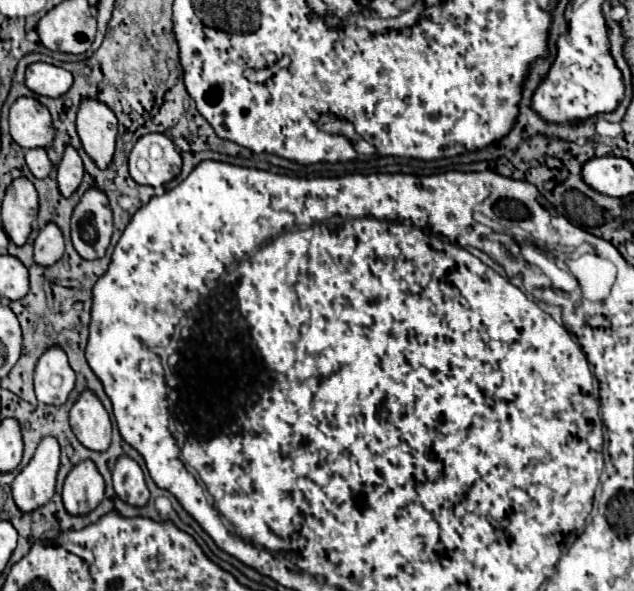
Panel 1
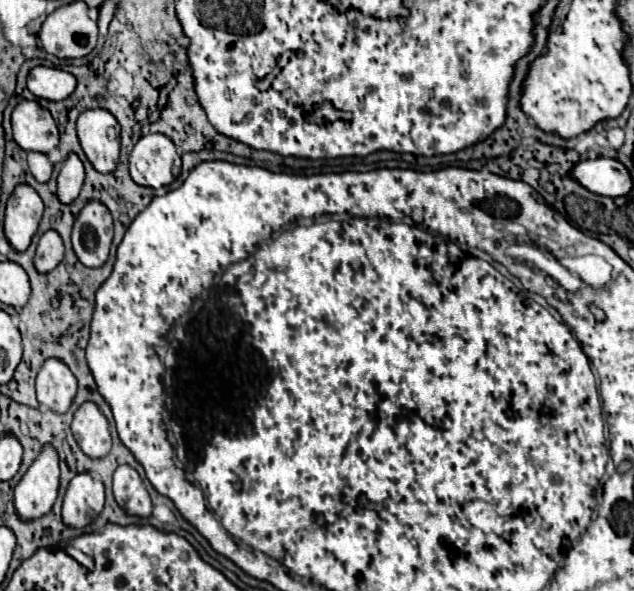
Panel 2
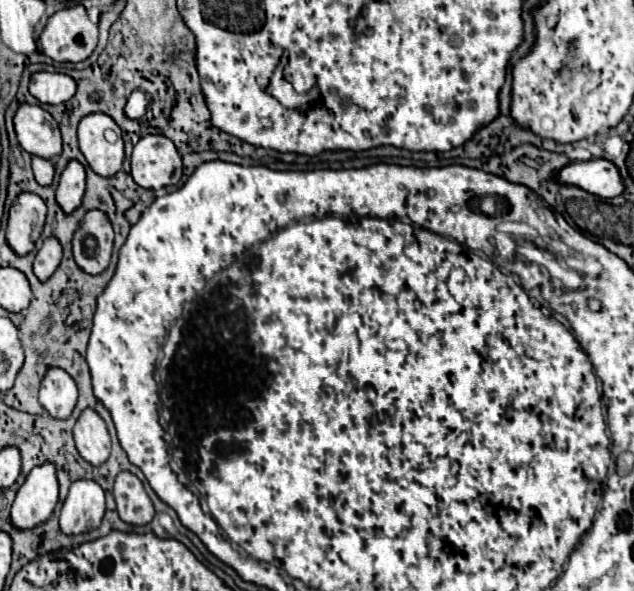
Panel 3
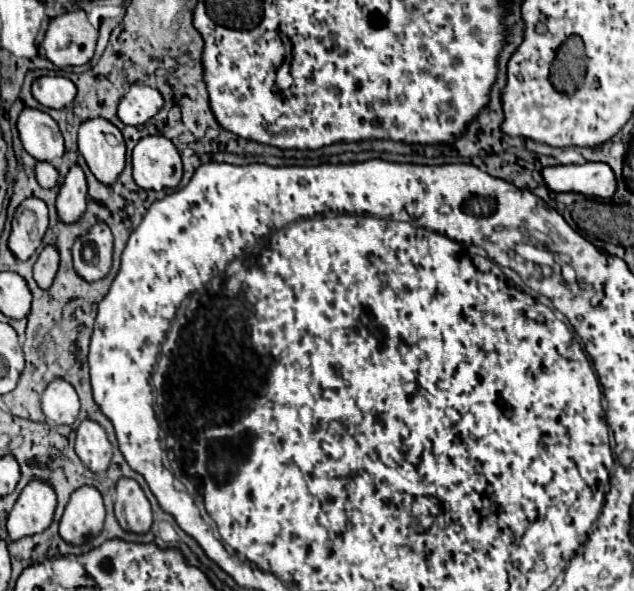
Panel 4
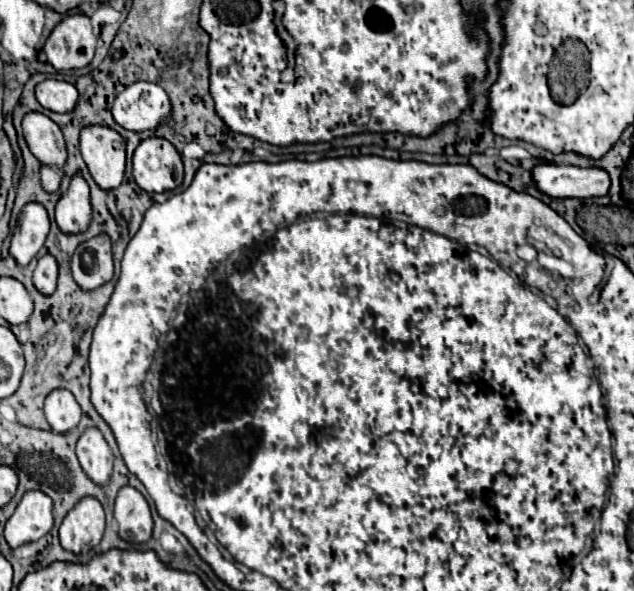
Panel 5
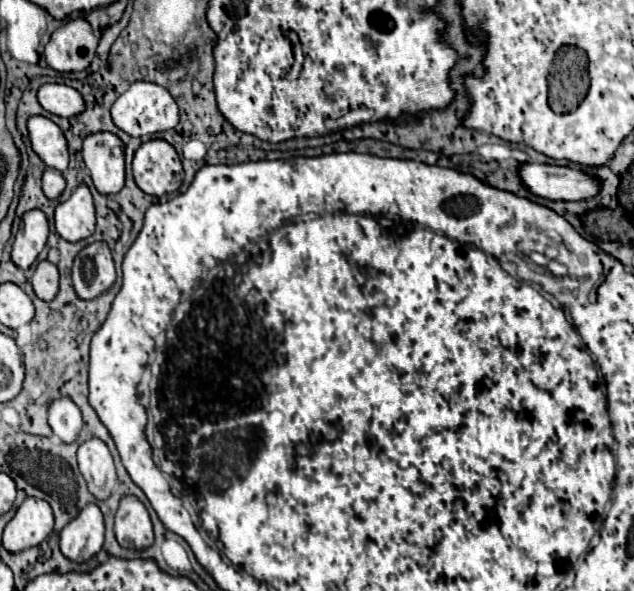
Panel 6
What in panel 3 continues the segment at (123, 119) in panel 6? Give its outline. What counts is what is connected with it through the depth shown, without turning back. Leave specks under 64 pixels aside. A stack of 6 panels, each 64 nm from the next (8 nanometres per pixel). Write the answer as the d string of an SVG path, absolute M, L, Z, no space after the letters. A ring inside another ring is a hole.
M134 90L128 100L126 100L126 106L124 106L124 114L130 118L130 120L138 120L142 118L148 108L152 104L152 98L144 92L144 90Z

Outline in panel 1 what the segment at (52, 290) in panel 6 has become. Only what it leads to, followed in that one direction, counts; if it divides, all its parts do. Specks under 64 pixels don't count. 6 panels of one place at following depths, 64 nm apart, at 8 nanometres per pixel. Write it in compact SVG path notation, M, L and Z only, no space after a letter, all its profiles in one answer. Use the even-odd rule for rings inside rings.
M48 224L40 230L34 242L34 262L38 266L52 266L64 256L64 238L56 224Z

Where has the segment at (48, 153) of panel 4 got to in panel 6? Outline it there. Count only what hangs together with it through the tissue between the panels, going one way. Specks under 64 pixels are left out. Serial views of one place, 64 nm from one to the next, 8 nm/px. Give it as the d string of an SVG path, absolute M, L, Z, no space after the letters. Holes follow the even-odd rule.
M32 116L28 120L28 132L30 132L32 148L40 156L40 160L48 168L54 168L58 172L66 172L68 144L66 144L60 128L44 116Z

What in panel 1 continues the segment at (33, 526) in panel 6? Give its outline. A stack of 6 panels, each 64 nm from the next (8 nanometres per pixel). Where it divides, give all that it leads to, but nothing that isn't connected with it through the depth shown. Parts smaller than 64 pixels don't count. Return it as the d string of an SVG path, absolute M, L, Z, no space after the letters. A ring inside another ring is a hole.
M44 438L30 464L16 476L12 496L22 512L34 512L54 496L60 448L54 438Z

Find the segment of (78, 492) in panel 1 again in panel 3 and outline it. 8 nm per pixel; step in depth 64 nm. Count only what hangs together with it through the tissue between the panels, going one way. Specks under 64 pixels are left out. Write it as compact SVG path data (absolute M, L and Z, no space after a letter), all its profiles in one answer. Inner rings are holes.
M78 480L70 486L60 514L60 530L66 536L92 532L104 518L104 490L94 480Z

